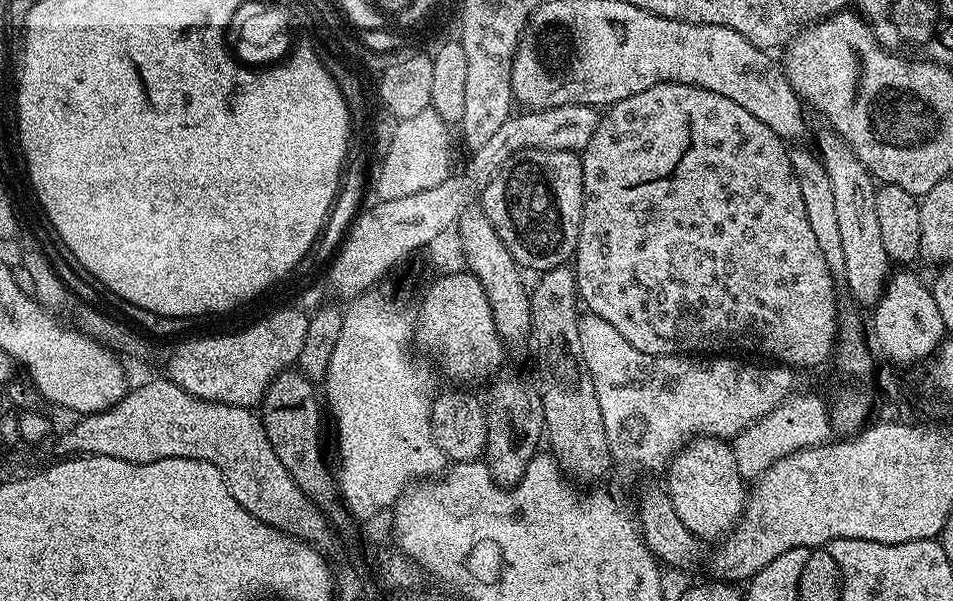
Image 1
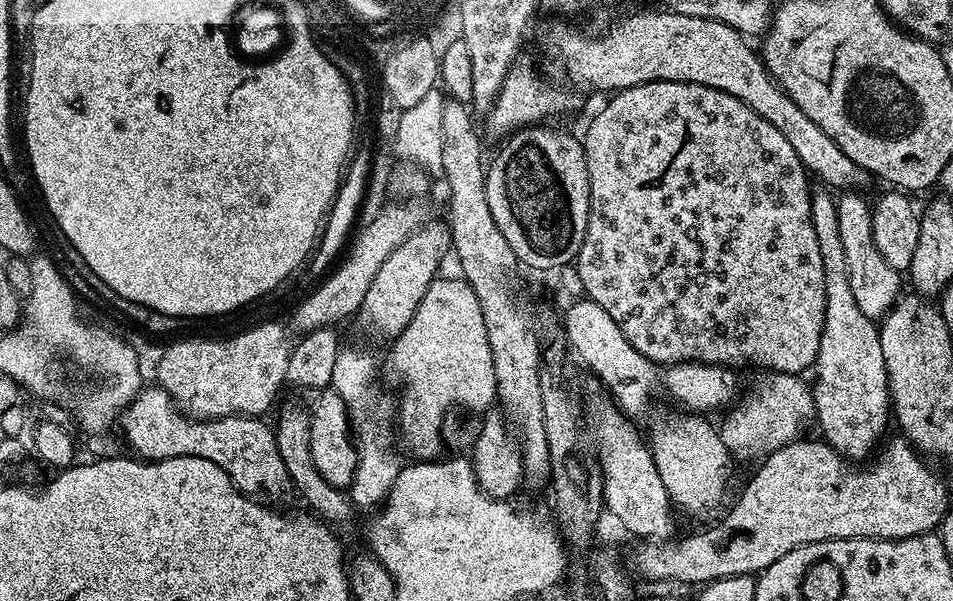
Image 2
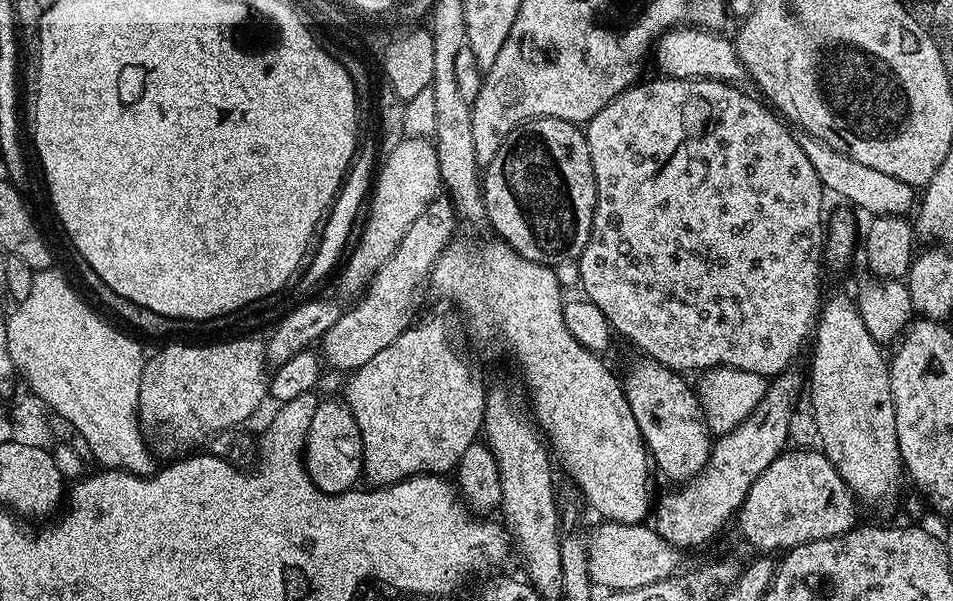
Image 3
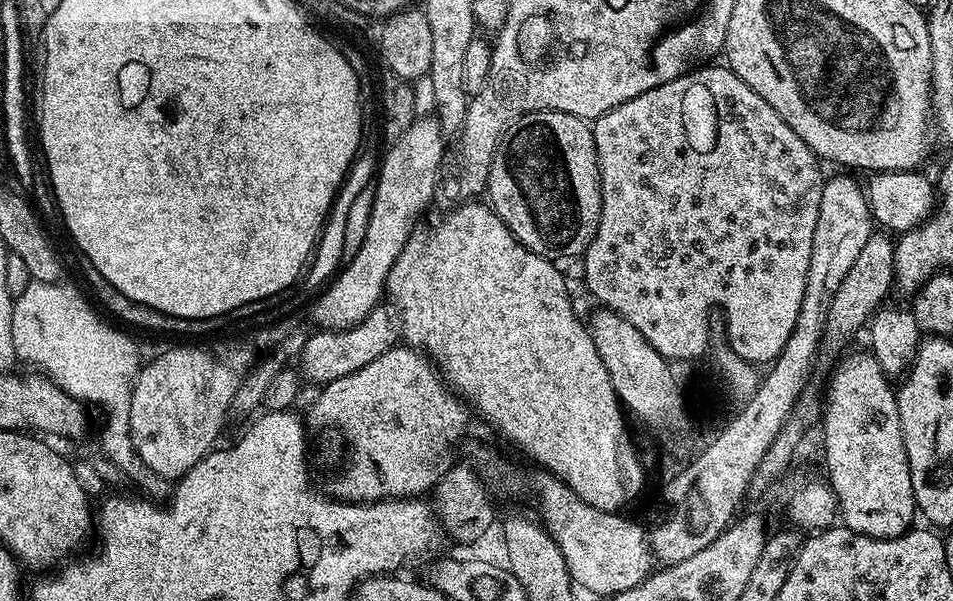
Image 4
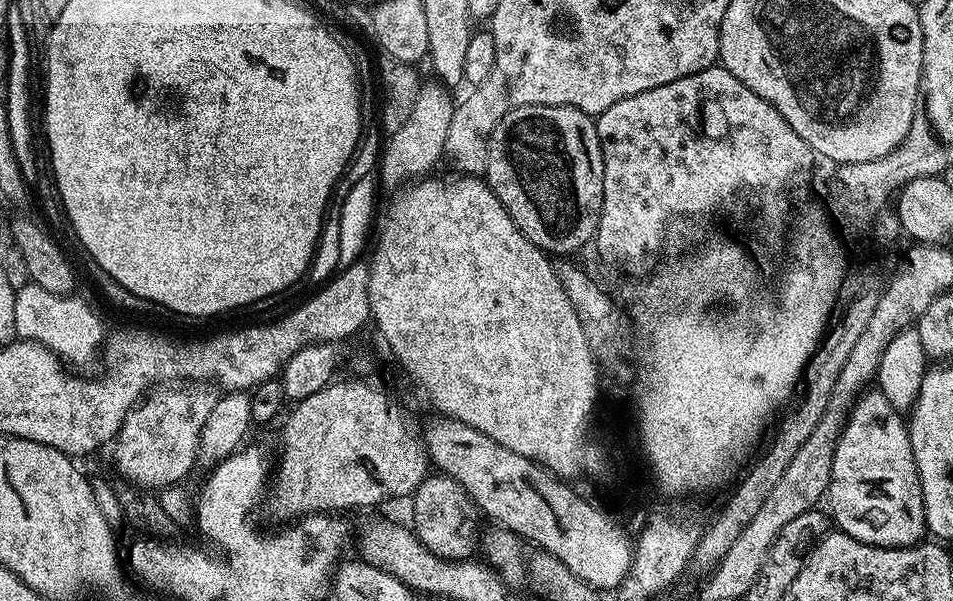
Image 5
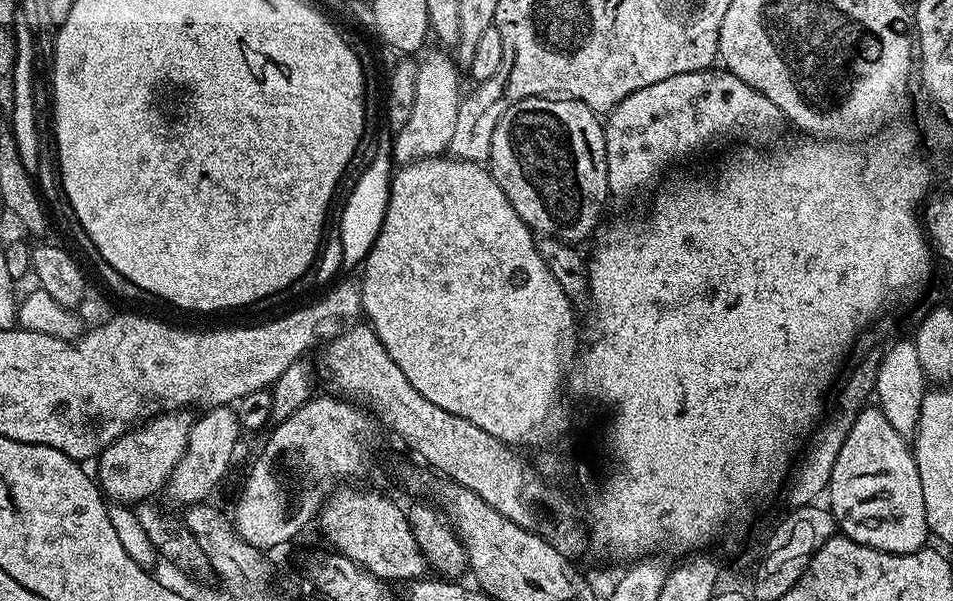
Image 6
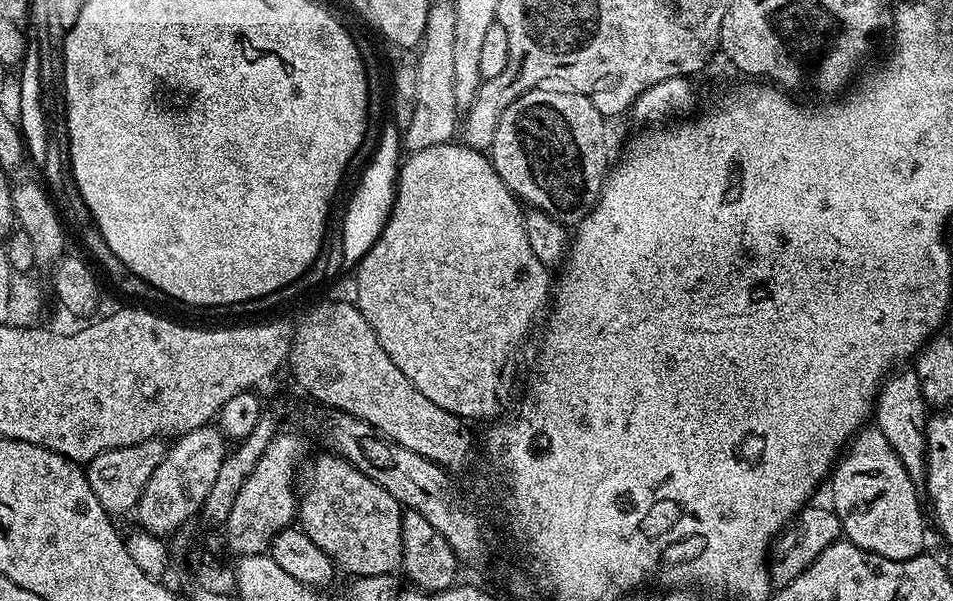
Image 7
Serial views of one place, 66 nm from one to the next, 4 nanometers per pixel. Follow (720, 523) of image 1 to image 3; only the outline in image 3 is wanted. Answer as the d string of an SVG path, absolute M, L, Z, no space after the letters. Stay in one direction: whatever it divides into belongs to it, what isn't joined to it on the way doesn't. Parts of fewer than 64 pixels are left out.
M640 358L629 370L628 377L625 375L622 380L651 463L660 467L662 475L676 480L672 482L687 482L697 476L706 466L714 443L700 399L696 397L693 385L684 380L687 379L683 375L647 358Z

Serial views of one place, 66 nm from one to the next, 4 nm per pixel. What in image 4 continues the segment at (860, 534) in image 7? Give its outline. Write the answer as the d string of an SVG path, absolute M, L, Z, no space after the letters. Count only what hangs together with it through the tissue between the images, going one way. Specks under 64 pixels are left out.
M849 351L847 354L839 357L838 363L834 368L836 373L828 380L828 393L825 391L822 396L824 401L824 415L822 417L822 429L824 428L824 460L828 463L828 476L826 475L826 480L827 483L832 485L832 492L836 495L838 516L842 521L843 527L854 530L858 534L866 534L870 538L894 538L909 531L914 524L912 519L917 519L918 516L914 490L910 482L910 462L906 458L906 446L902 438L902 422L898 414L898 402L896 401L893 385L888 385L891 384L889 377L884 375L882 366L876 361L876 357L872 355L871 351L851 352Z

